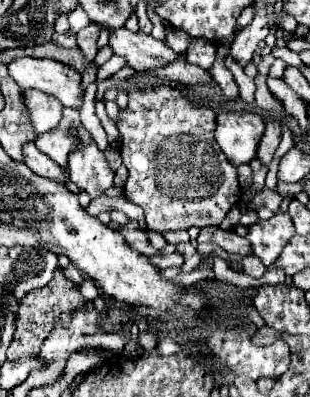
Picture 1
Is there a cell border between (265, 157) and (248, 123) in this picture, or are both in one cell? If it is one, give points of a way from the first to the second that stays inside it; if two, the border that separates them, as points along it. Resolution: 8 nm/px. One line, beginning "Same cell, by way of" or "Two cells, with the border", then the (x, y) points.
Two cells, with the border (255, 158), (259, 141), (261, 140), (263, 131), (265, 130), (265, 124)

